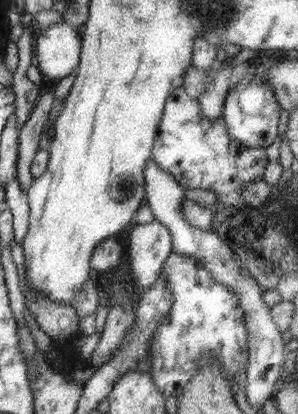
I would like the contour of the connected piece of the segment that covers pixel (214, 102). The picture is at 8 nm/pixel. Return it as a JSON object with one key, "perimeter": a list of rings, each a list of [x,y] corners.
{"perimeter":[[[223,62],[218,75],[209,83],[206,92],[196,97],[201,104],[202,115],[208,121],[216,121],[223,114],[223,105],[230,89],[232,73],[234,69]]]}

